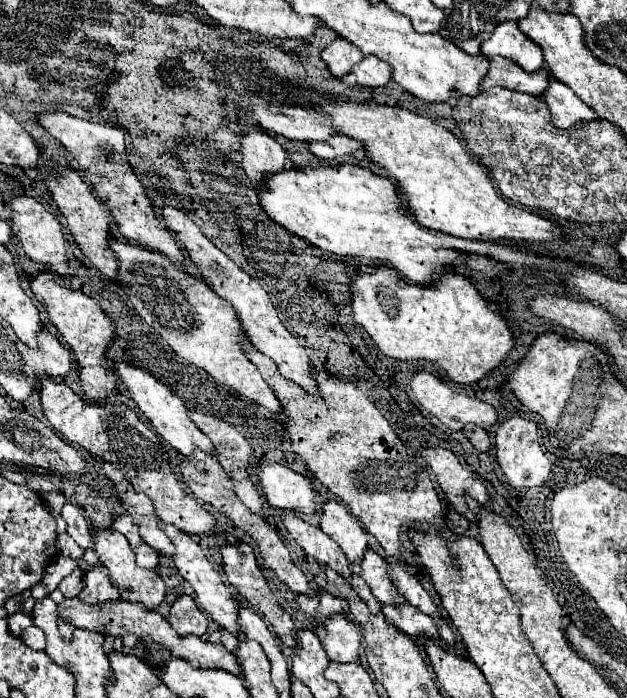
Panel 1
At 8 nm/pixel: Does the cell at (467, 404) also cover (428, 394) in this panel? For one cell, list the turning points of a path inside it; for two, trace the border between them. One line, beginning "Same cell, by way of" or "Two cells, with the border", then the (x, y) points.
Same cell, by way of (447, 401)

